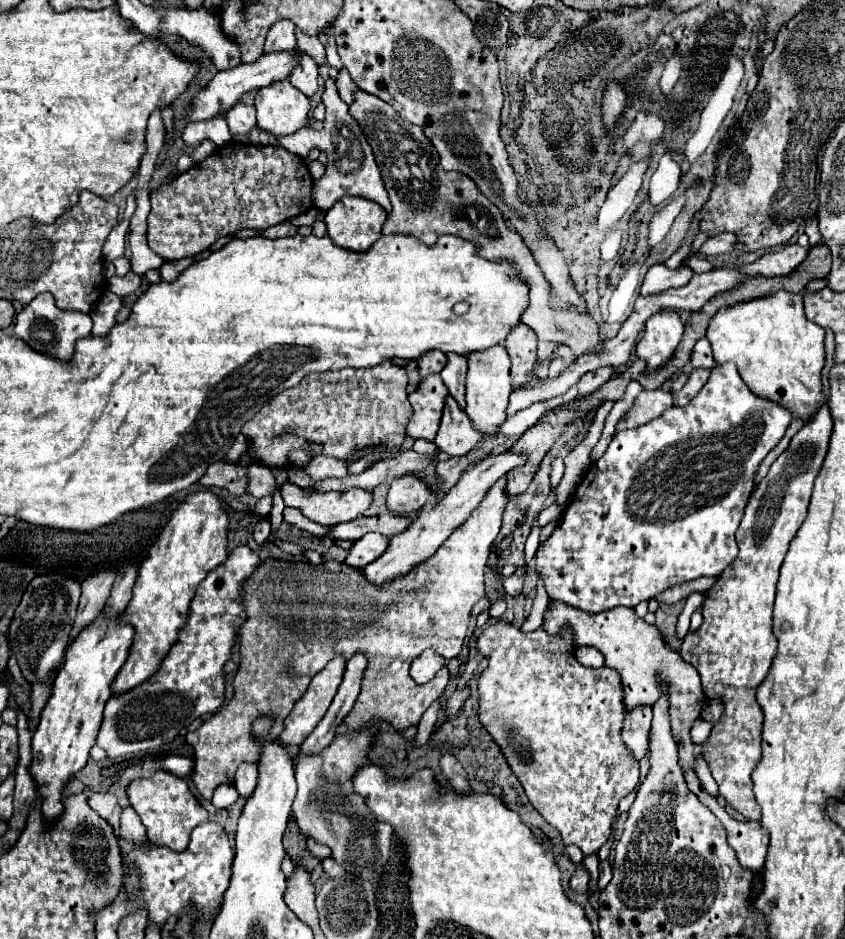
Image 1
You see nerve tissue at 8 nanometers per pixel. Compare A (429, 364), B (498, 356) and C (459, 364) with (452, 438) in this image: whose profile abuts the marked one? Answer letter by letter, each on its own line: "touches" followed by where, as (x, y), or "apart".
A: apart
B: touches (473, 425)
C: touches (456, 402)

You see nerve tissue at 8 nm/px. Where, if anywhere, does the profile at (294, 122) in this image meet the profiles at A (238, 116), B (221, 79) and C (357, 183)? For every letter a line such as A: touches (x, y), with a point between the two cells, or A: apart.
A: touches (256, 115)
B: touches (273, 83)
C: touches (278, 137)

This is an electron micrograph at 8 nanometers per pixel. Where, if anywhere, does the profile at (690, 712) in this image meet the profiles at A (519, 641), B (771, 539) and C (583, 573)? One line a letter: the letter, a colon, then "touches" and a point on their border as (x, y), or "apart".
A: touches (620, 682)
B: touches (697, 673)
C: touches (588, 611)

